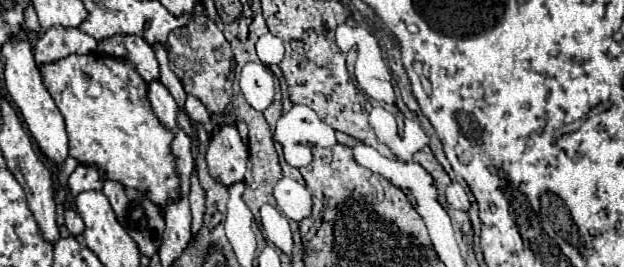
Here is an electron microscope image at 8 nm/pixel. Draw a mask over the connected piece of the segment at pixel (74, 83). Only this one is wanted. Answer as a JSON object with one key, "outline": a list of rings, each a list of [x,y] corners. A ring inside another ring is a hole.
{"outline":[[[99,52],[85,56],[73,54],[53,64],[41,64],[39,70],[45,88],[49,90],[65,120],[69,156],[73,156],[81,164],[99,164],[99,168],[105,170],[107,180],[117,180],[125,188],[145,190],[149,198],[159,206],[167,206],[167,202],[177,196],[179,176],[175,170],[175,158],[171,154],[173,134],[165,126],[161,126],[157,116],[153,114],[147,98],[147,84],[145,80],[141,80],[141,76],[137,76],[137,70],[129,60],[109,60],[109,56],[99,56]]]}

